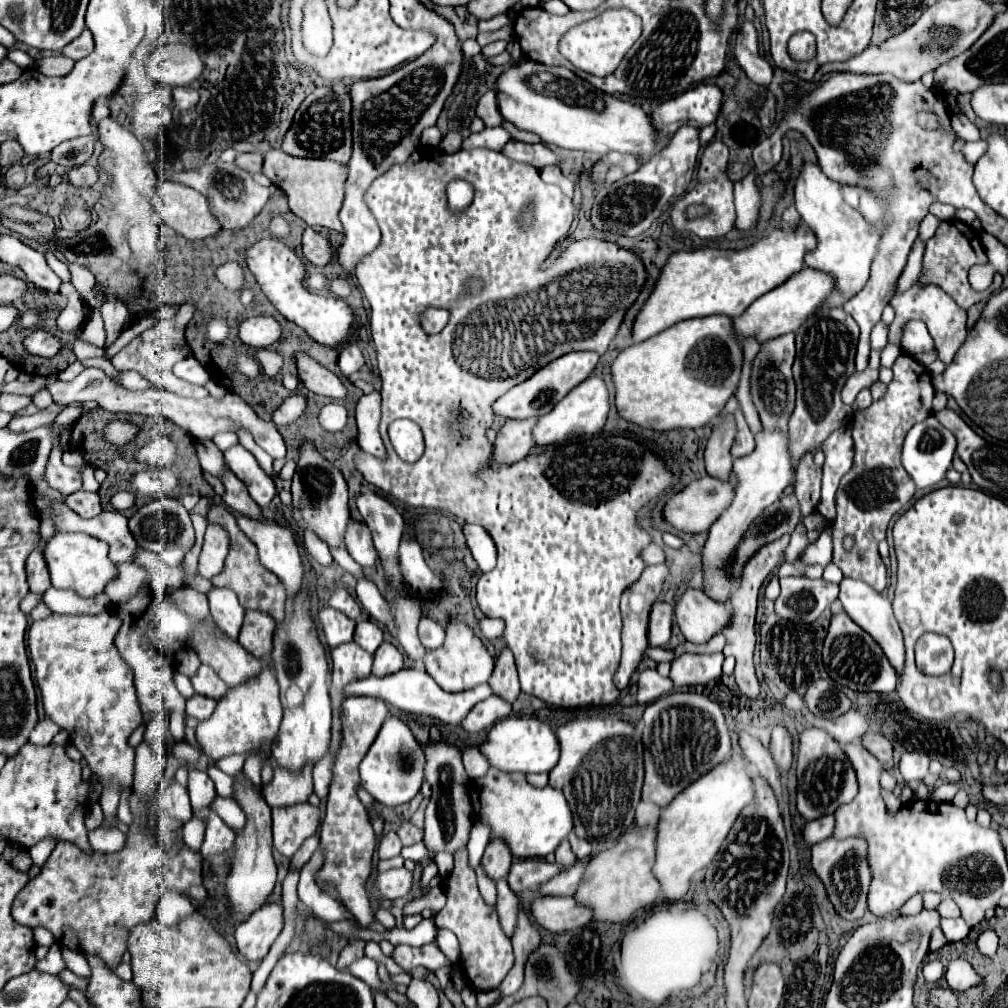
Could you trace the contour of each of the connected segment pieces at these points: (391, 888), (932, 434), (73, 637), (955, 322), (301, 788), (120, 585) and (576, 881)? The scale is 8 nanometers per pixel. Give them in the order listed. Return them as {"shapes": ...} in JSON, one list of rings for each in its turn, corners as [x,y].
{"shapes":[[[[406,868],[378,872],[374,878],[374,888],[382,894],[382,898],[388,898],[388,900],[402,898],[412,888],[412,872],[408,872]]],[[[930,416],[928,420],[918,422],[908,430],[904,446],[902,446],[900,462],[902,462],[904,470],[908,472],[908,476],[914,480],[916,488],[920,488],[920,490],[932,488],[944,480],[948,468],[952,466],[954,448],[956,448],[954,436],[946,428],[942,428],[942,424],[938,424],[938,420],[934,416]]],[[[114,612],[102,614],[52,614],[46,620],[32,622],[28,630],[28,648],[36,668],[36,682],[40,686],[46,716],[68,732],[70,744],[78,748],[88,762],[90,770],[102,780],[104,790],[100,796],[100,806],[104,810],[104,820],[112,820],[118,808],[118,786],[132,786],[134,774],[134,748],[128,746],[128,736],[134,728],[142,724],[142,714],[138,708],[134,692],[134,672],[120,656],[114,640],[120,630],[118,616]]],[[[914,282],[904,292],[896,292],[892,296],[890,304],[896,310],[896,320],[890,324],[890,336],[888,336],[890,340],[898,342],[898,328],[906,320],[918,318],[918,320],[922,320],[928,326],[928,332],[934,338],[934,344],[938,348],[938,358],[944,364],[950,364],[952,362],[956,350],[962,346],[962,342],[966,338],[966,310],[958,308],[954,304],[954,300],[946,292],[942,292],[942,288],[938,288],[936,284],[920,284],[920,282]]],[[[272,758],[270,764],[274,768],[274,780],[264,786],[264,798],[268,806],[288,808],[308,802],[312,794],[312,766],[306,766],[302,774],[290,774],[280,770]]],[[[118,564],[118,576],[106,584],[106,596],[114,602],[120,604],[134,596],[138,588],[148,584],[148,572],[136,564]]],[[[576,862],[572,868],[562,870],[554,878],[550,878],[544,886],[540,886],[540,894],[544,896],[574,896],[578,886],[582,884],[582,876],[586,870],[586,862]]]]}

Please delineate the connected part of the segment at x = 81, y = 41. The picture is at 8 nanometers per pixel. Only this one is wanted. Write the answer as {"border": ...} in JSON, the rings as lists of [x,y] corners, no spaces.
{"border":[[[86,28],[76,40],[72,40],[64,50],[62,54],[72,58],[72,60],[80,60],[84,56],[88,56],[90,52],[94,50],[94,38],[92,38],[92,32]]]}

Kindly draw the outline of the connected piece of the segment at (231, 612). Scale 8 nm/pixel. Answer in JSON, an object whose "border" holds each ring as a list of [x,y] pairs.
{"border":[[[214,588],[208,594],[208,602],[210,602],[210,614],[216,620],[216,624],[232,638],[238,640],[238,634],[242,630],[244,624],[244,614],[246,610],[238,604],[238,598],[234,596],[234,592],[230,590],[222,590],[222,588]]]}

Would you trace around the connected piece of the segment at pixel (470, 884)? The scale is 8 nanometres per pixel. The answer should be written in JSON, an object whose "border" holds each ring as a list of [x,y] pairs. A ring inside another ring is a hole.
{"border":[[[460,848],[454,854],[454,870],[442,878],[444,882],[444,892],[446,892],[446,904],[440,912],[436,912],[434,922],[438,928],[448,928],[458,936],[460,942],[460,966],[472,984],[470,988],[478,992],[494,990],[508,970],[514,966],[514,952],[510,938],[504,934],[500,926],[500,918],[496,912],[496,906],[490,906],[484,902],[478,884],[476,884],[476,874],[468,864],[468,850]]]}

